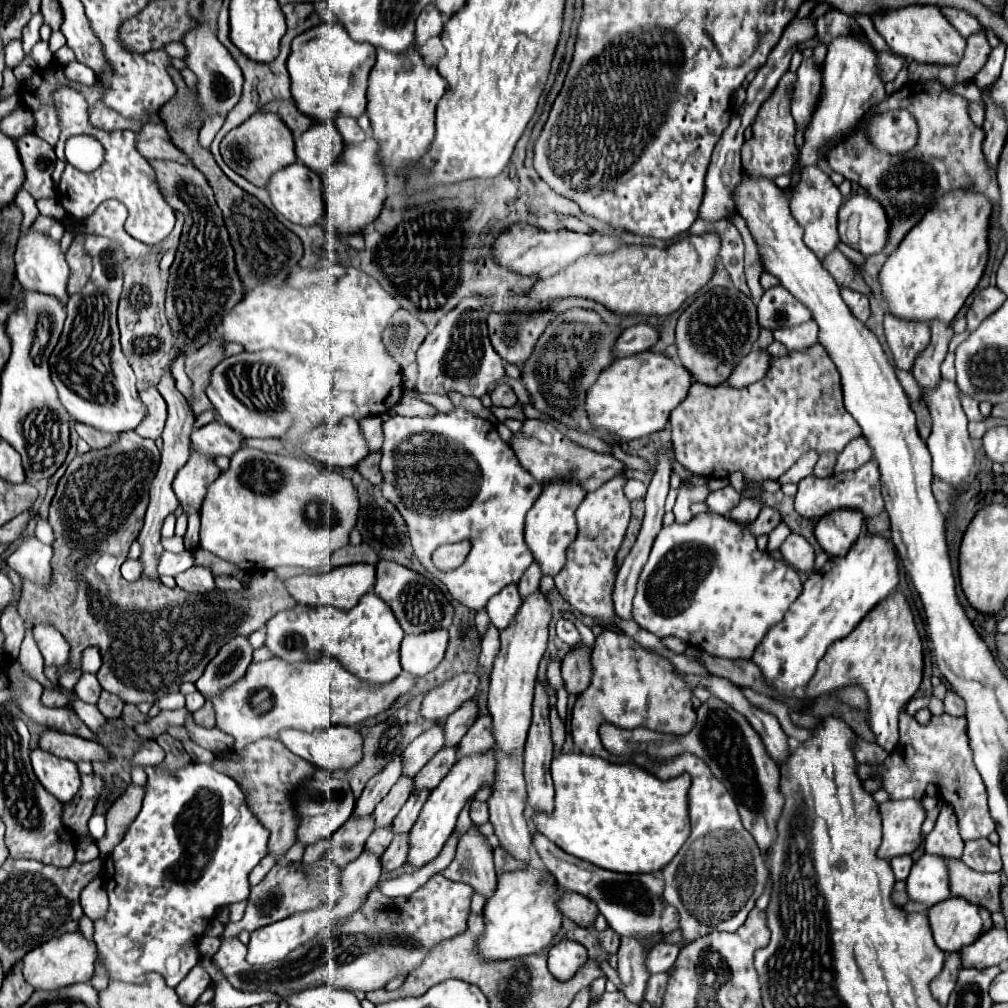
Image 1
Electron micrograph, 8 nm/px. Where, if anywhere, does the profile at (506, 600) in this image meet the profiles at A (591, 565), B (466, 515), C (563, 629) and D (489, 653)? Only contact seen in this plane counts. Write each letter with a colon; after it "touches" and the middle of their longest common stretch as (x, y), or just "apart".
A: apart
B: touches (498, 593)
C: apart
D: touches (496, 628)

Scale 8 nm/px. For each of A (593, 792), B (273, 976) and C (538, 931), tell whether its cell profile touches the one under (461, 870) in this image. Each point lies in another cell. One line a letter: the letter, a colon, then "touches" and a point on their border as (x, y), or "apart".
A: apart
B: touches (458, 881)
C: touches (495, 887)

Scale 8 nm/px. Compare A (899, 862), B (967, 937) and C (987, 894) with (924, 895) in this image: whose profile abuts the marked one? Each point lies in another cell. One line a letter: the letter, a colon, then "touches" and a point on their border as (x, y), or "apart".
A: touches (910, 871)
B: touches (937, 902)
C: touches (947, 877)

